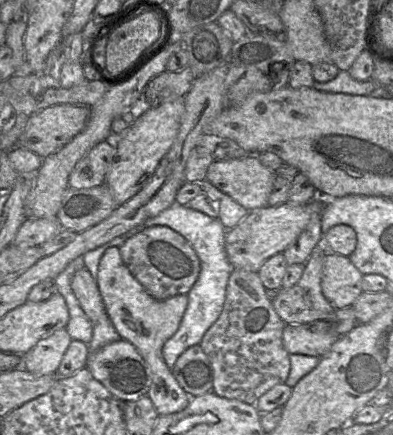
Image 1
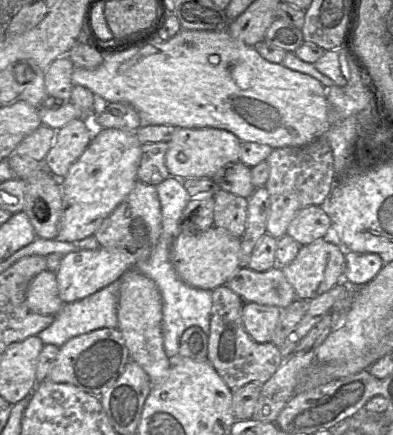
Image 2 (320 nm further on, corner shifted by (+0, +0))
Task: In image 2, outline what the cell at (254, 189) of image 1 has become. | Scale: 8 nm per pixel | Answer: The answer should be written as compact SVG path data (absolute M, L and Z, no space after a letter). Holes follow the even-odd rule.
M212 127L178 128L165 156L165 164L170 176L184 178L212 178L229 163L240 162L241 140L232 132Z

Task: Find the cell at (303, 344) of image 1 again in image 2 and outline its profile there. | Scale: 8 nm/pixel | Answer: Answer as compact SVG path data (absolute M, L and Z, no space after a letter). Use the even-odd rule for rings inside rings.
M245 302L242 320L248 335L257 343L271 342L280 320L280 307Z

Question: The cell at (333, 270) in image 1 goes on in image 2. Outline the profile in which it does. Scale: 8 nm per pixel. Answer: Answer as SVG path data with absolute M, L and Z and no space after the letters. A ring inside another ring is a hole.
M325 237L302 245L297 256L288 265L281 266L287 281L292 285L296 299L311 300L342 282L345 270L345 249L335 239Z

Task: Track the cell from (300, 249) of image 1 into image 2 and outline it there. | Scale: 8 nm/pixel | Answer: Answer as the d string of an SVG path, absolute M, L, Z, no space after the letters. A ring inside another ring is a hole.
M321 136L303 146L273 148L266 161L270 168L265 184L270 198L266 231L278 239L286 235L288 225L301 209L321 206L329 196L336 180L334 158L326 136Z

